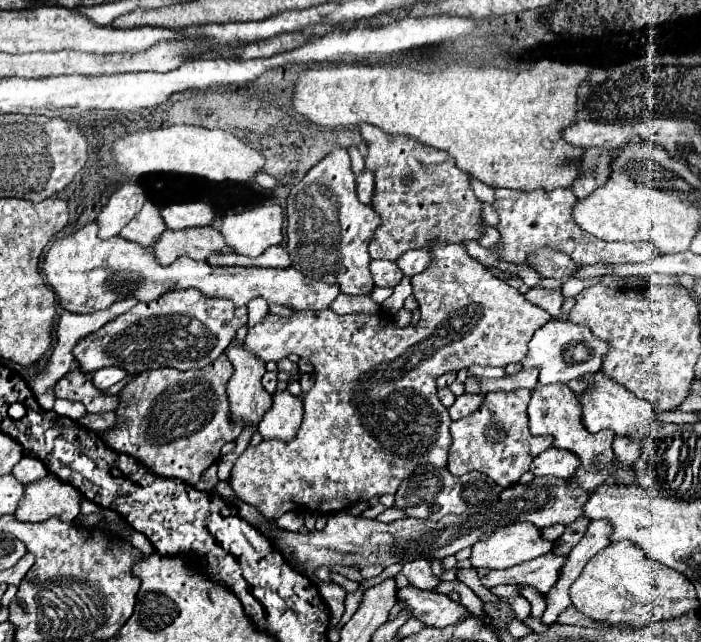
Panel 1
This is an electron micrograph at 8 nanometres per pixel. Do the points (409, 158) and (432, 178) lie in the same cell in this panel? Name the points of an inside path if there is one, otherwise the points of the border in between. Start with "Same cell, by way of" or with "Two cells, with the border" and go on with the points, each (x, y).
Same cell, by way of (416, 174)

